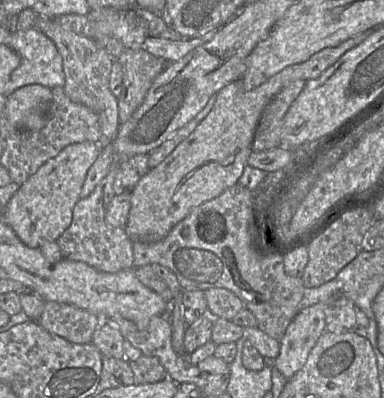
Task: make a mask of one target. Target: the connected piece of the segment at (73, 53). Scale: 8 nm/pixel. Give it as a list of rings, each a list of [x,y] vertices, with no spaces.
[[[39,17],[35,27],[55,43],[62,57],[65,74],[65,94],[71,101],[89,107],[98,115],[102,132],[100,145],[103,148],[111,144],[115,140],[121,125],[118,97],[114,96],[109,88],[110,73],[115,60],[93,39],[67,30],[53,19]]]

